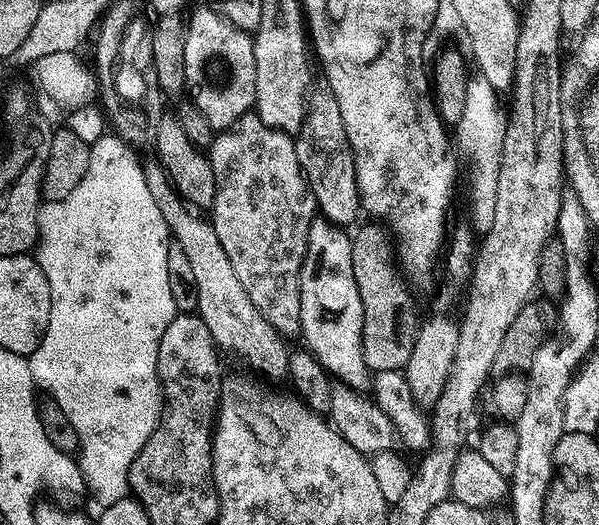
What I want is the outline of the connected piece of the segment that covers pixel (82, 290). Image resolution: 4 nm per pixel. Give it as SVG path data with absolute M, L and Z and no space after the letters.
M104 134L89 146L89 161L87 162L87 174L83 174L83 182L67 194L62 200L45 200L41 209L35 213L35 232L39 239L35 244L35 259L38 266L47 274L47 282L51 286L51 318L47 322L47 330L34 350L28 357L33 375L33 383L38 389L46 388L48 395L67 414L67 422L75 426L79 434L79 463L81 472L85 476L85 488L95 499L101 508L111 506L115 502L126 499L130 495L129 490L129 467L131 462L143 450L147 438L157 429L157 423L161 421L161 409L163 397L161 394L161 380L157 376L157 359L159 358L159 342L163 338L163 330L172 322L173 317L178 315L175 306L175 298L171 298L171 282L167 278L167 254L171 237L167 222L163 222L163 214L159 214L159 206L155 206L155 198L151 198L151 190L147 186L145 177L146 169L141 168L137 156L132 152L130 145L116 134Z

